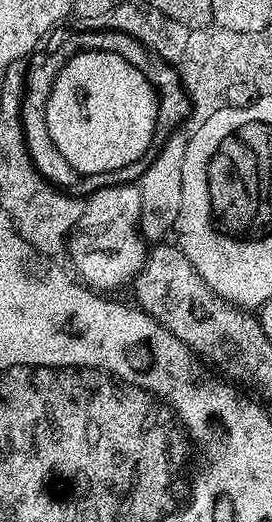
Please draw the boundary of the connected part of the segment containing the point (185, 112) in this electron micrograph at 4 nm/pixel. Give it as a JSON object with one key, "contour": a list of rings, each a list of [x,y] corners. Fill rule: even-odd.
{"contour":[[[82,29],[81,34],[73,34],[70,38],[61,38],[51,41],[44,47],[47,56],[55,54],[55,52],[63,52],[66,56],[72,56],[82,50],[102,50],[103,52],[115,52],[119,56],[123,56],[123,60],[127,60],[127,64],[135,64],[135,68],[143,68],[143,76],[147,76],[147,80],[153,89],[157,91],[157,133],[156,137],[161,140],[168,140],[181,125],[184,124],[185,118],[190,117],[191,107],[189,105],[189,94],[185,91],[185,85],[181,83],[179,72],[167,60],[163,60],[152,50],[147,49],[139,40],[135,40],[135,36],[127,36],[127,32],[119,32],[118,30],[88,30]],[[131,48],[133,50],[133,58],[127,54]]]}

